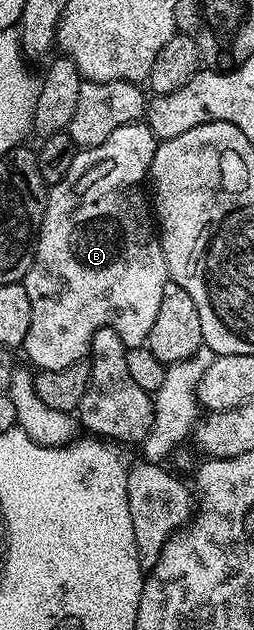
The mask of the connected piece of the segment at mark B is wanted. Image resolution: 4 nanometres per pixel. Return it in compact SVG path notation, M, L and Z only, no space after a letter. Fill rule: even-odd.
M130 122L128 126L117 128L117 132L113 132L113 136L109 136L109 140L96 146L80 149L76 153L67 175L55 186L50 187L47 207L43 213L43 222L39 225L39 236L35 243L35 258L31 261L31 267L25 279L31 319L29 320L29 332L25 336L21 350L22 353L27 353L32 367L39 370L52 370L53 368L65 368L74 362L84 361L88 357L93 336L102 326L113 327L121 336L123 343L129 348L146 343L149 332L153 328L153 320L157 320L157 308L161 308L161 292L165 292L165 284L169 281L163 245L159 243L157 226L153 221L153 210L149 205L148 195L145 193L145 183L151 172L151 161L155 155L156 145L157 139L150 126L139 122Z

